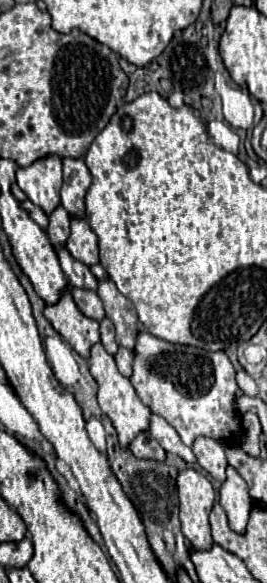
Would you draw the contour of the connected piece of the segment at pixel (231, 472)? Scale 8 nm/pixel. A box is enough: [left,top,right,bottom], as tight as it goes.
[219,466,251,532]

